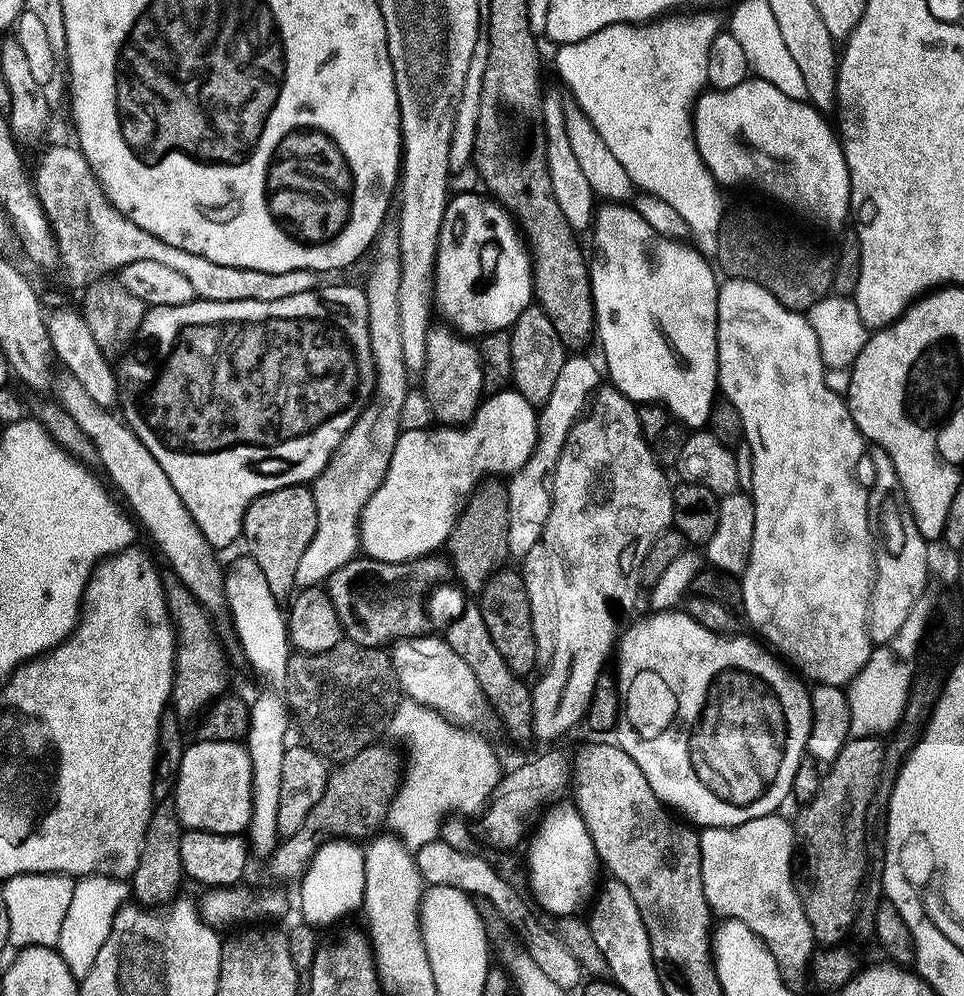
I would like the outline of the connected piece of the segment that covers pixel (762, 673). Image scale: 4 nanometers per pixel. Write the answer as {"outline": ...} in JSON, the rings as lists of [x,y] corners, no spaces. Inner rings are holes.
{"outline":[[[684,610],[653,611],[649,615],[634,621],[629,628],[627,625],[621,631],[618,647],[614,652],[614,675],[616,688],[620,692],[620,713],[614,729],[615,743],[620,745],[623,752],[630,754],[634,762],[638,762],[638,770],[646,774],[646,782],[650,782],[650,790],[654,790],[660,803],[672,810],[677,808],[682,815],[689,816],[684,818],[701,829],[729,828],[735,824],[750,822],[754,818],[773,815],[779,809],[776,807],[784,799],[787,801],[791,797],[795,770],[799,760],[806,755],[808,747],[808,735],[812,729],[812,698],[809,689],[804,689],[805,681],[800,678],[792,681],[793,673],[763,643],[755,644],[754,641],[740,636],[741,634],[720,636],[694,622],[694,618],[690,618]]]}

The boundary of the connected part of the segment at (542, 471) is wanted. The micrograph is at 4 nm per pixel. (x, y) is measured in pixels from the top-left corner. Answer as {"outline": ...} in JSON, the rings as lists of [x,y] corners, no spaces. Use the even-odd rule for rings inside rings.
{"outline":[[[572,354],[567,357],[554,382],[554,391],[550,398],[539,409],[537,422],[537,440],[532,456],[518,471],[510,476],[508,489],[508,553],[520,560],[530,551],[532,546],[541,541],[546,518],[552,505],[552,489],[550,477],[556,468],[558,458],[562,454],[562,446],[566,446],[566,438],[570,430],[587,409],[595,391],[601,387],[602,372],[588,354]]]}

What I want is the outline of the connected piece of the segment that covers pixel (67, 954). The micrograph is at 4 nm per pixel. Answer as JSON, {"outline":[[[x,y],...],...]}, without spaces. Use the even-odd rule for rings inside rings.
{"outline":[[[95,875],[91,877],[81,877],[76,883],[74,894],[71,895],[70,906],[63,918],[62,928],[59,931],[59,938],[56,943],[57,951],[68,963],[69,970],[77,979],[84,979],[88,976],[92,968],[93,960],[98,954],[98,950],[105,944],[109,930],[112,928],[112,920],[120,909],[125,905],[128,896],[131,897],[131,885],[123,879],[117,877]]]}

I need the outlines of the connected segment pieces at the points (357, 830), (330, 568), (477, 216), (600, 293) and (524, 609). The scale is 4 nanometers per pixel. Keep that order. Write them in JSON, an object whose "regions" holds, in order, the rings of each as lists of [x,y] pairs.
{"regions":[[[[380,743],[367,744],[361,752],[354,754],[354,758],[331,769],[326,790],[322,798],[318,798],[314,810],[306,814],[306,822],[302,822],[294,834],[283,837],[267,857],[268,872],[274,879],[299,881],[322,845],[341,838],[356,842],[361,839],[359,836],[371,837],[377,831],[375,828],[385,823],[388,807],[400,788],[402,756],[390,745]]],[[[395,227],[381,228],[374,241],[376,261],[368,272],[368,281],[362,284],[368,307],[370,350],[376,367],[376,391],[350,426],[350,430],[330,458],[330,462],[311,481],[312,497],[316,507],[316,529],[306,554],[298,558],[297,589],[323,585],[338,566],[350,562],[360,548],[360,515],[366,502],[378,490],[388,473],[390,458],[396,440],[400,437],[400,411],[408,396],[410,373],[402,358],[402,326],[398,318],[398,286],[402,282],[400,265],[400,234]]],[[[476,190],[457,191],[449,199],[438,238],[434,277],[435,311],[437,313],[444,312],[445,318],[448,320],[457,316],[460,321],[454,324],[455,331],[469,338],[480,338],[490,332],[505,331],[504,319],[509,316],[509,321],[519,320],[534,300],[532,291],[533,257],[528,256],[526,249],[520,248],[526,244],[525,237],[520,235],[516,221],[513,220],[511,211],[505,205],[496,203],[487,195],[479,196],[479,194],[480,192]]],[[[601,203],[594,213],[594,223],[590,229],[591,236],[592,244],[596,247],[593,252],[590,252],[590,287],[594,310],[596,311],[595,335],[598,340],[604,343],[604,352],[608,355],[606,376],[607,379],[608,376],[612,379],[609,380],[611,387],[619,390],[627,400],[631,400],[637,406],[659,404],[673,421],[681,420],[688,427],[688,430],[703,429],[707,425],[708,415],[712,413],[712,406],[718,399],[718,385],[721,383],[718,378],[718,346],[716,345],[720,284],[718,279],[716,280],[717,273],[714,271],[713,265],[709,263],[704,253],[695,247],[687,248],[687,243],[658,234],[658,230],[654,230],[654,226],[650,226],[650,222],[646,222],[642,218],[642,214],[627,203]]],[[[516,569],[495,571],[480,593],[478,607],[483,622],[494,641],[494,646],[502,654],[513,673],[526,676],[537,663],[536,647],[531,634],[531,616],[529,614],[528,592],[525,589],[523,575]]]]}

